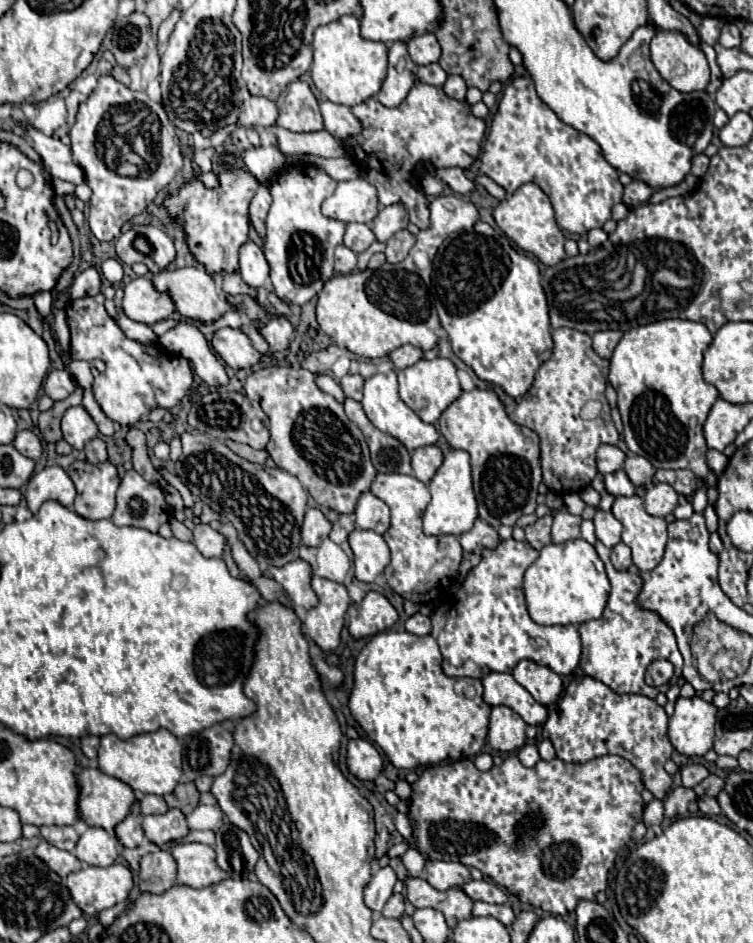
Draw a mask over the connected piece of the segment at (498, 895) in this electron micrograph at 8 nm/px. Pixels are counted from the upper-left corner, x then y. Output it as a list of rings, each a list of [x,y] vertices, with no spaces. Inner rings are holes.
[[[470,881],[466,885],[460,887],[472,901],[486,901],[486,903],[498,903],[498,905],[504,905],[506,903],[506,893],[494,885],[494,883],[488,883],[488,881]]]

